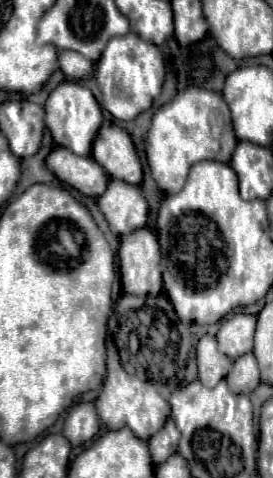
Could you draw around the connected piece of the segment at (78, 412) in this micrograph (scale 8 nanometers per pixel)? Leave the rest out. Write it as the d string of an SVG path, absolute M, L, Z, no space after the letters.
M77 402L75 406L69 408L63 422L63 436L73 446L89 442L97 432L99 432L99 418L91 402Z

